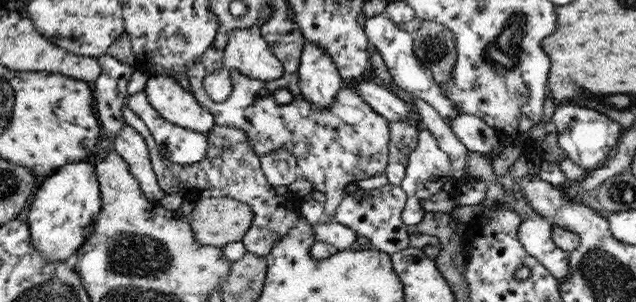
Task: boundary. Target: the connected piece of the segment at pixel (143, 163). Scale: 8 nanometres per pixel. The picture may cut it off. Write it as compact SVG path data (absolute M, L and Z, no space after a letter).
M124 125L114 141L114 148L130 164L130 171L136 176L145 195L159 203L167 194L158 183L146 138L130 125Z

